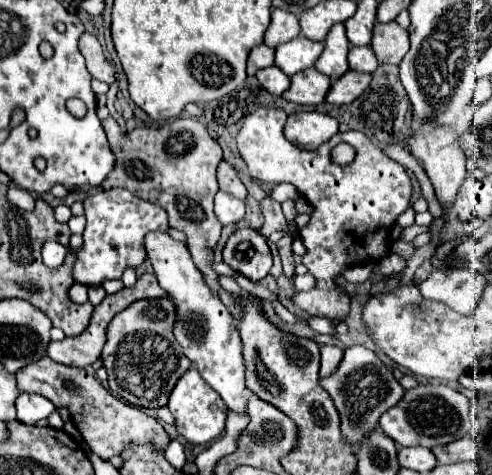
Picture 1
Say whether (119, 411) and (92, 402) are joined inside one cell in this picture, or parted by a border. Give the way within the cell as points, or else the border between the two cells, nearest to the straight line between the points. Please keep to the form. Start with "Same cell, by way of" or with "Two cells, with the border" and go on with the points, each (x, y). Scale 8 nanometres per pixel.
Same cell, by way of (117, 420), (103, 410)

